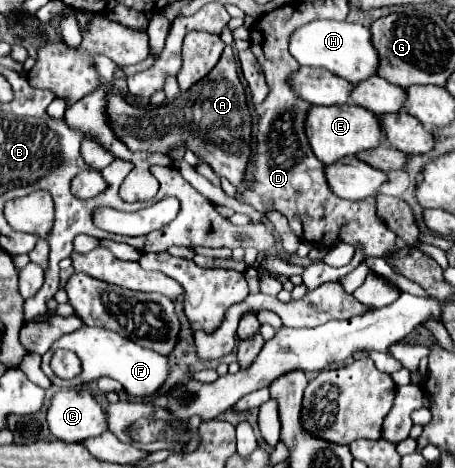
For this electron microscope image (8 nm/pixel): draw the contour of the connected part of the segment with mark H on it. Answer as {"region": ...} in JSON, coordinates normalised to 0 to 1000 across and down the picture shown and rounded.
{"region":[[[719,41],[684,45],[640,71],[635,109],[657,139],[714,143],[732,160],[754,165],[767,177],[802,173],[807,165],[829,156],[829,109],[815,96],[811,62],[789,49],[719,45]]]}

